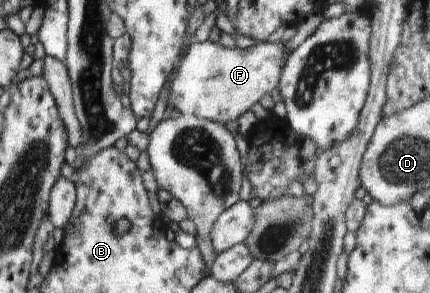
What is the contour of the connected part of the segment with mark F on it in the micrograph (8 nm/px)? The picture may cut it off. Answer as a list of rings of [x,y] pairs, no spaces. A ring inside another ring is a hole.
[[[211,41],[191,43],[178,66],[170,73],[167,99],[171,113],[193,114],[224,125],[236,121],[263,95],[278,87],[284,64],[281,59],[286,50],[284,45],[265,41],[250,48],[231,49]]]

